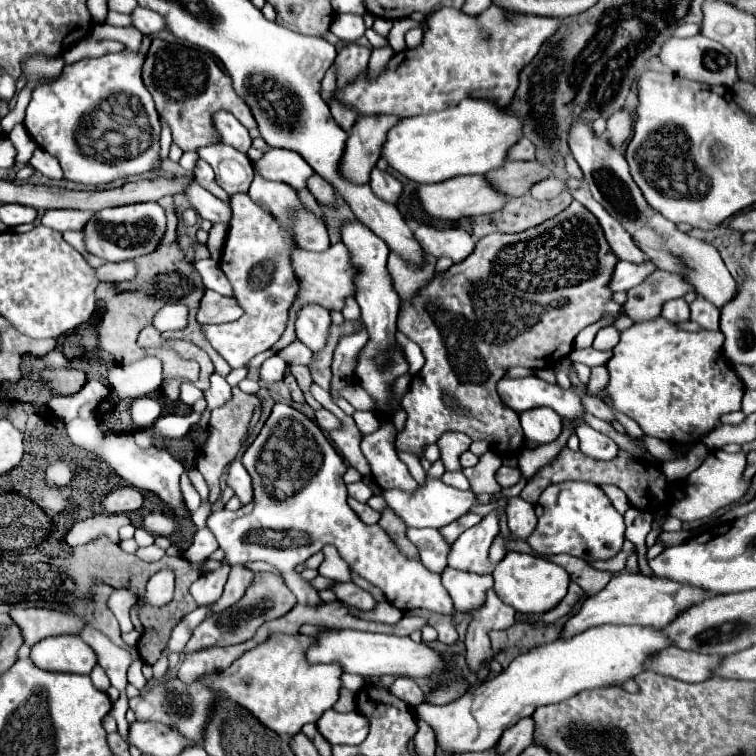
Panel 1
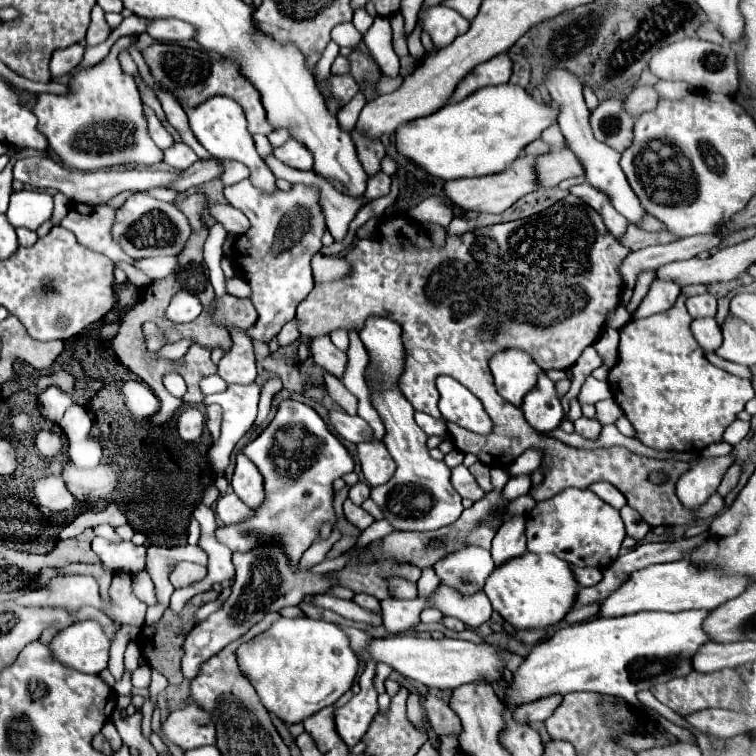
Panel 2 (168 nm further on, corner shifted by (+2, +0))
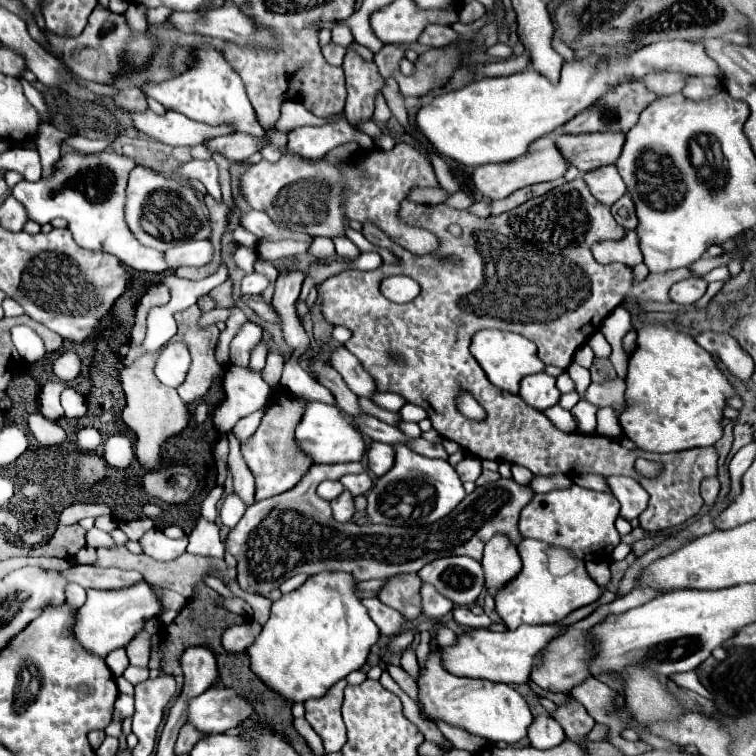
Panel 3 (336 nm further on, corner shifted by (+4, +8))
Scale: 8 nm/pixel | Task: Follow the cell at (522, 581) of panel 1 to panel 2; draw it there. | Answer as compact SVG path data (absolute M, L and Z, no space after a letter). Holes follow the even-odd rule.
M525 553L505 561L501 567L495 567L495 571L487 577L483 591L493 609L515 629L539 629L561 621L565 613L573 609L577 581L567 561L555 555L537 557L533 553Z

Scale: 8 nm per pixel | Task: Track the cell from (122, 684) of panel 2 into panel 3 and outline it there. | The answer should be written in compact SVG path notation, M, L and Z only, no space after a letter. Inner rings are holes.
M149 621L141 633L135 635L135 639L127 645L127 657L129 663L135 667L147 667L149 665L149 651L151 651L151 637L159 631L157 621Z

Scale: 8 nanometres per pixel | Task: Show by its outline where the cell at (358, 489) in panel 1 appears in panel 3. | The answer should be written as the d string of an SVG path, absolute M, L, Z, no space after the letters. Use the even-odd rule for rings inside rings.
M359 473L359 475L345 475L341 479L343 487L353 493L353 495L365 495L371 487L373 487L373 479L369 477L369 473Z

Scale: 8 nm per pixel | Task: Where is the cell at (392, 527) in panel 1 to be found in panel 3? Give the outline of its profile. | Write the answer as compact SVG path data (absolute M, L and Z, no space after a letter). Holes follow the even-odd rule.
M417 573L399 575L387 581L387 585L379 593L379 601L397 609L405 619L413 621L423 615L419 589L421 589L421 581Z

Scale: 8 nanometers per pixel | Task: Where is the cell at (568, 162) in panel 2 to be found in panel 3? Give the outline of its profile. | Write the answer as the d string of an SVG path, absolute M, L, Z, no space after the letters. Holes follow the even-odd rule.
M609 131L609 133L579 133L579 135L559 135L555 141L559 143L559 149L561 153L567 157L567 161L577 167L579 171L587 173L587 171L593 171L597 167L603 167L603 165L613 165L621 153L621 147L623 147L623 133L615 133L615 131Z

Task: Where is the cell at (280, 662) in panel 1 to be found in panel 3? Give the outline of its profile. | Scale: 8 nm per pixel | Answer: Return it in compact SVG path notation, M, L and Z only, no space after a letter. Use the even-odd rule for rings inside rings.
M323 571L311 575L299 589L285 593L279 601L271 605L269 621L263 625L263 631L255 639L255 643L247 649L251 657L253 673L275 693L283 695L291 701L307 701L311 697L323 697L331 685L339 679L347 677L351 671L363 667L369 649L377 643L379 629L371 621L367 607L361 603L357 595L357 581L349 573L337 571Z

